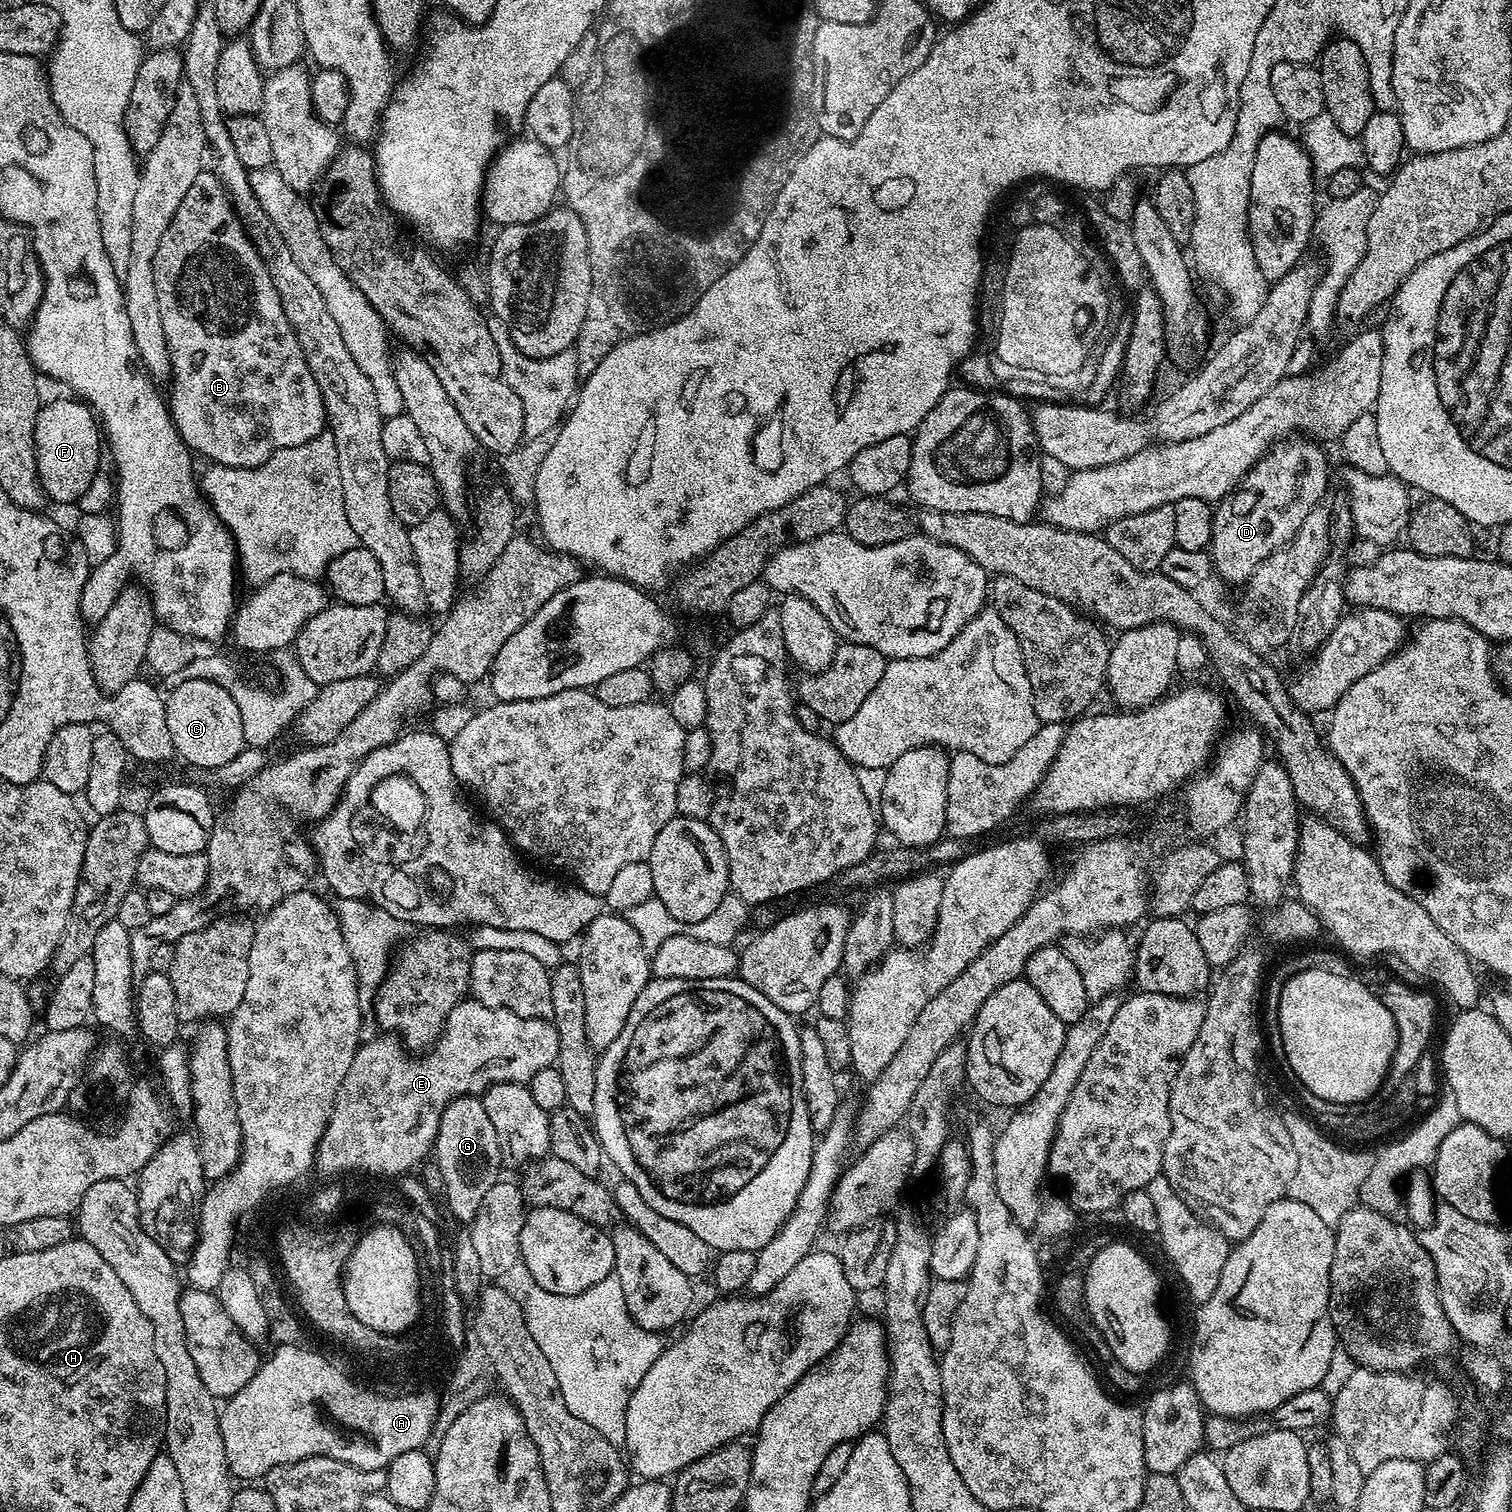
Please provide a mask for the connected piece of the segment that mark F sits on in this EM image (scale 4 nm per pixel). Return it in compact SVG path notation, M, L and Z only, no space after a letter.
M79 399L52 400L43 405L36 419L34 438L36 439L36 473L40 475L40 484L44 488L45 497L49 501L57 500L60 504L75 505L86 494L86 486L95 478L100 464L100 448L102 452L102 428L93 411Z

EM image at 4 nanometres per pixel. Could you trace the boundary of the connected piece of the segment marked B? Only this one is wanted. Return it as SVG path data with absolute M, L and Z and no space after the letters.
M205 170L194 178L194 186L186 190L186 198L182 198L182 206L174 214L170 226L166 226L166 234L158 242L158 254L154 254L154 290L158 292L158 310L162 313L162 330L166 330L166 342L170 350L172 363L172 400L170 396L170 411L176 429L184 439L185 444L193 453L205 456L212 464L226 467L254 468L265 463L275 451L282 447L294 447L307 440L314 439L326 428L326 405L320 392L318 382L310 370L304 357L302 346L282 310L282 302L278 298L278 290L274 290L274 282L268 273L268 267L260 259L248 233L244 230L232 201L227 192L220 187L220 180L215 172Z

